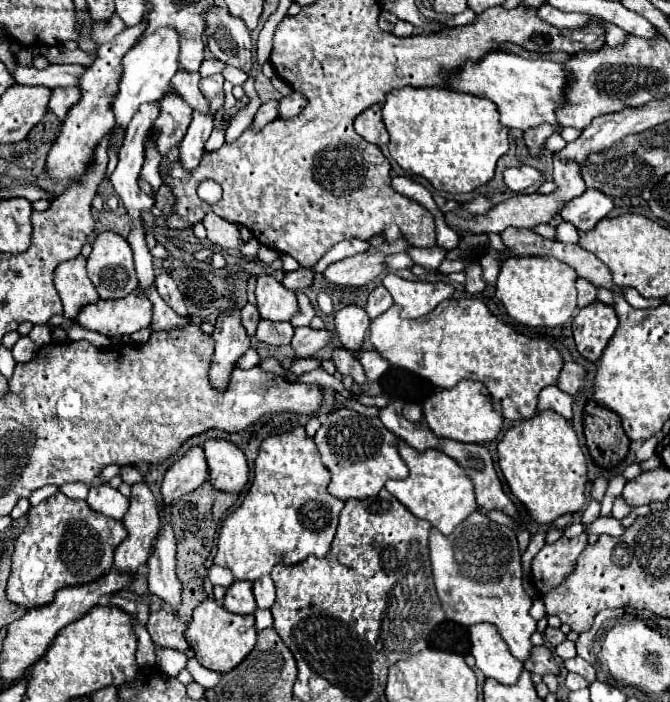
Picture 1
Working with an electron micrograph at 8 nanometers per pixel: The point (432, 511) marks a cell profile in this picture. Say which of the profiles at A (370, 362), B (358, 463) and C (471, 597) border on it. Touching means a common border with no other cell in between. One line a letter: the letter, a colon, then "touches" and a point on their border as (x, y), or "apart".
A: apart
B: touches (403, 463)
C: touches (453, 528)

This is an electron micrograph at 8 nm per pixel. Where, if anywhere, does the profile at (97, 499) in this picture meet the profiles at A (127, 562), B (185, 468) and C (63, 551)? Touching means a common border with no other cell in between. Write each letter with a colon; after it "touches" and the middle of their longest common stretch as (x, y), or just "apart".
A: touches (127, 508)
B: apart
C: touches (101, 513)

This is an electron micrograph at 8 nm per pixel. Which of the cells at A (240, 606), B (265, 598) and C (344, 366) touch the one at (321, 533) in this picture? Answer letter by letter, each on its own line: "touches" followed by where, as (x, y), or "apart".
A: touches (244, 579)
B: touches (261, 577)
C: apart

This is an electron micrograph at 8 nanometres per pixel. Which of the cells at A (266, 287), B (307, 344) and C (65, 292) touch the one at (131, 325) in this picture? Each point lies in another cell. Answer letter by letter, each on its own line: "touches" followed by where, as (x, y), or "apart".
A: apart
B: apart
C: touches (84, 306)

